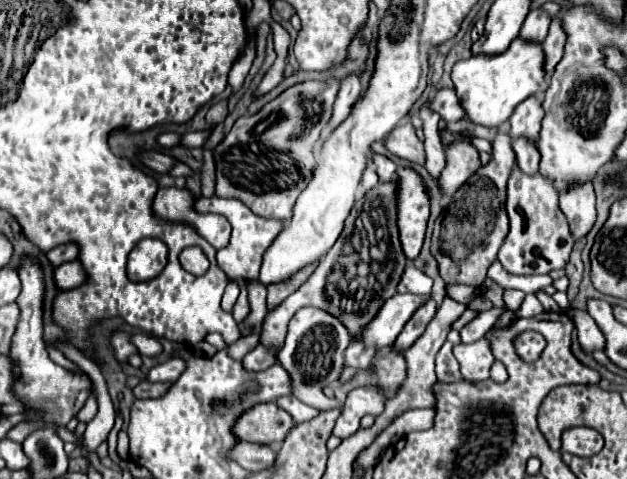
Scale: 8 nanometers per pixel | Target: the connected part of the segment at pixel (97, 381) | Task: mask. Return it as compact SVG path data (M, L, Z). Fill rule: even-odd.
M56 345L70 361L78 363L86 373L88 377L92 379L94 383L94 393L98 397L98 413L96 417L88 423L86 431L84 431L84 439L86 439L86 449L84 453L88 455L88 451L96 449L102 441L106 441L108 433L112 431L114 427L114 419L116 419L116 411L114 411L114 405L110 401L110 395L106 391L106 381L104 381L104 375L100 373L98 365L92 363L90 359L86 359L78 349L74 349L72 345Z

